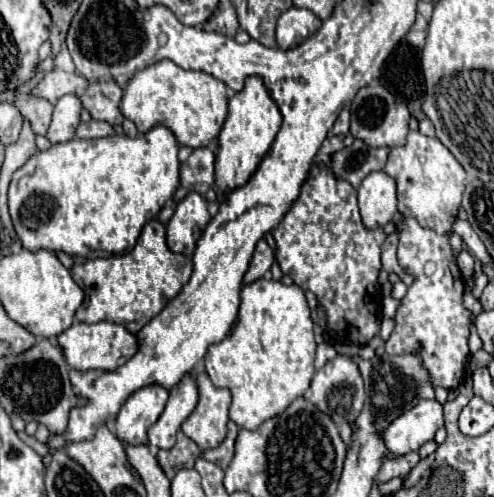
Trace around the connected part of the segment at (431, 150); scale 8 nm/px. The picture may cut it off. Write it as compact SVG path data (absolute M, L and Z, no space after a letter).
M411 131L405 145L391 149L383 171L397 181L397 209L403 217L415 217L421 227L437 233L451 231L461 205L467 173L437 137L425 137L419 131Z

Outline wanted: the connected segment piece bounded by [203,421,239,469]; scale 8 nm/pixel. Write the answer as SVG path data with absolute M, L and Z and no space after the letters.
M229 421L225 441L223 441L219 447L215 447L215 449L203 451L203 457L205 457L207 461L213 461L215 465L219 465L221 469L227 469L227 467L229 467L229 463L231 463L231 459L233 459L233 453L235 453L235 439L237 439L237 431L239 431L239 427L237 427L233 421Z

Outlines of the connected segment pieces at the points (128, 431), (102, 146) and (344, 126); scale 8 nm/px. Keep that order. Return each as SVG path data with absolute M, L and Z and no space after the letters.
M157 385L135 391L117 415L117 437L125 445L147 445L147 429L157 421L167 401L167 391Z
M157 125L141 137L71 139L53 145L13 173L9 215L15 235L27 251L63 251L85 255L85 247L129 253L143 225L155 219L179 187L179 145L173 133Z
M343 109L341 113L339 113L339 117L337 117L337 121L335 121L335 125L333 125L333 129L331 129L335 135L339 135L339 133L349 133L349 109Z

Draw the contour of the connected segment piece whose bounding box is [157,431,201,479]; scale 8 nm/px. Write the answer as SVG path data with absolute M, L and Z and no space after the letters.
M181 431L177 433L177 443L169 451L157 451L157 463L163 473L173 479L179 469L193 469L195 459L201 455L201 449L187 439Z

